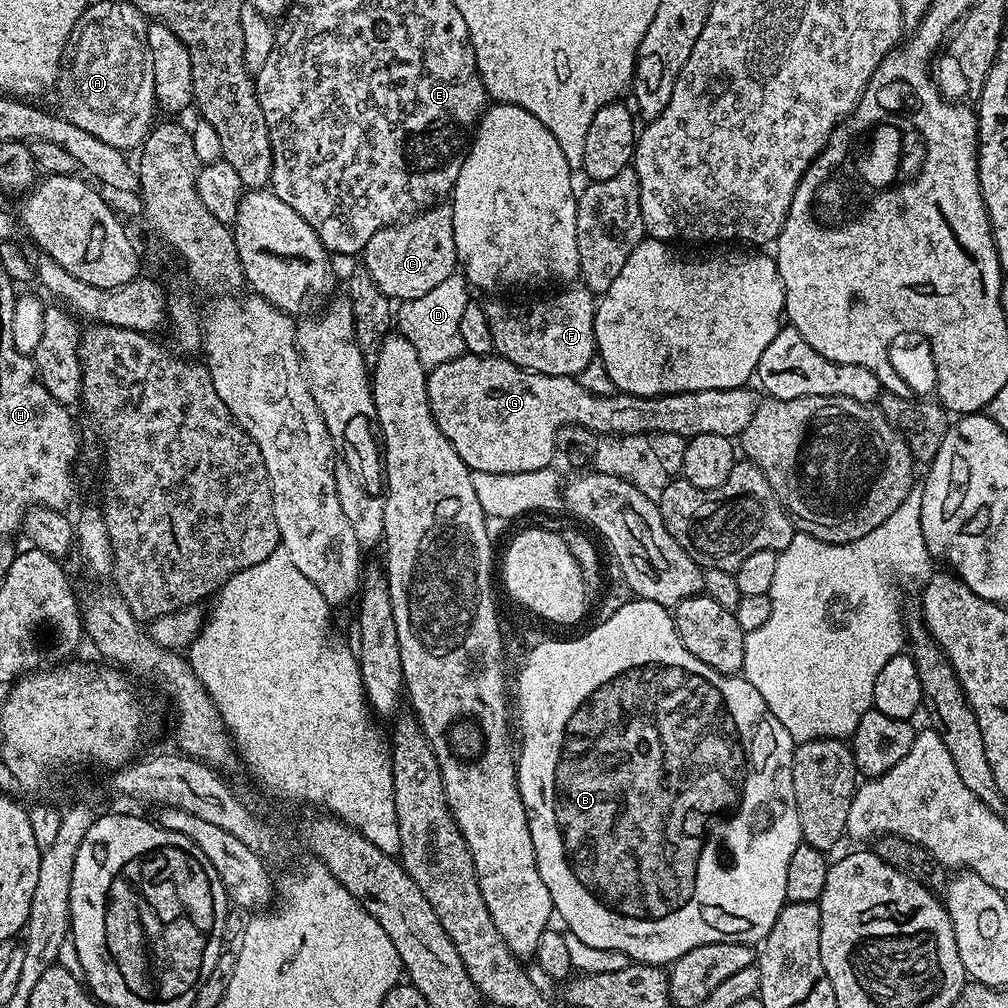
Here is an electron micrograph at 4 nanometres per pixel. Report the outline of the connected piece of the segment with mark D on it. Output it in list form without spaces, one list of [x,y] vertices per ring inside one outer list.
[[[453,274],[450,278],[446,278],[446,282],[434,286],[434,290],[422,294],[422,298],[405,300],[395,309],[395,327],[399,335],[405,336],[413,343],[414,350],[418,350],[418,358],[425,369],[437,368],[439,364],[465,355],[461,335],[461,317],[470,301],[468,292],[470,293],[470,285],[463,275]]]

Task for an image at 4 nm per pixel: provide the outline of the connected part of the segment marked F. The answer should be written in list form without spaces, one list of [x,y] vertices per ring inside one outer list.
[[[568,286],[557,296],[532,300],[529,304],[507,304],[492,300],[483,305],[489,322],[495,355],[527,372],[547,376],[579,377],[597,359],[594,314],[597,301],[587,288]]]

